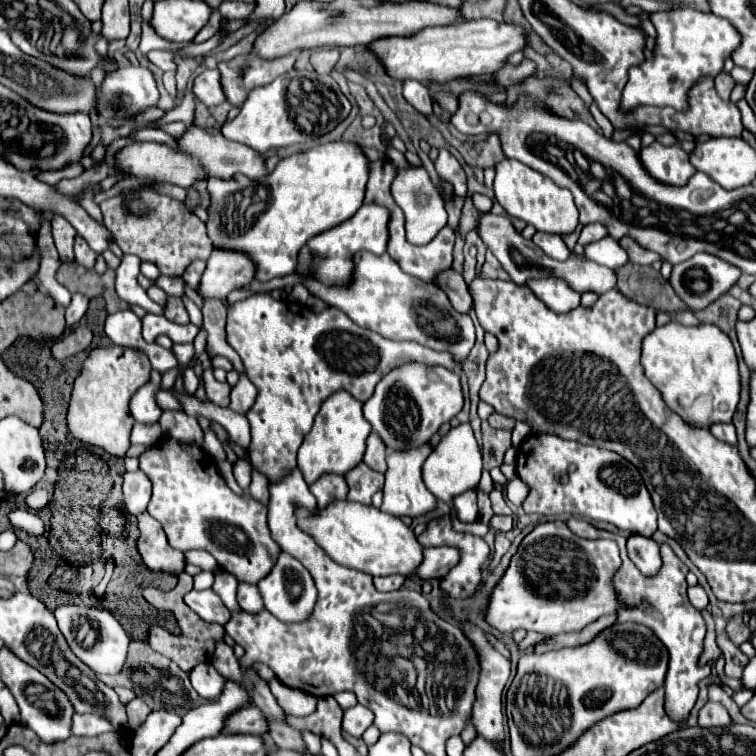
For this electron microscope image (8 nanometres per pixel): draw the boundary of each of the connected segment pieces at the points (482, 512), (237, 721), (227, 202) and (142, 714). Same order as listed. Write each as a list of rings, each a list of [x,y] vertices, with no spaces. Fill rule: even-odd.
[[[477,489],[477,495],[479,507],[479,521],[488,525],[490,519],[494,515],[489,495],[485,494],[479,489]]]
[[[241,707],[237,711],[233,711],[227,719],[225,719],[225,727],[223,727],[223,735],[259,735],[267,731],[267,721],[263,717],[263,713],[253,707]]]
[[[335,141],[309,149],[307,153],[285,157],[265,179],[253,181],[245,175],[235,175],[233,179],[209,179],[207,193],[211,203],[207,207],[207,235],[215,249],[243,253],[255,263],[255,279],[265,283],[273,277],[291,275],[297,269],[297,255],[301,247],[315,235],[337,227],[357,213],[363,203],[367,165],[359,145]]]
[[[135,697],[133,701],[129,701],[129,703],[127,703],[127,717],[129,717],[129,727],[131,727],[131,731],[135,731],[135,729],[147,719],[149,713],[151,713],[151,709],[149,709],[139,697]]]

